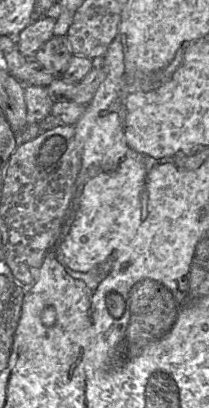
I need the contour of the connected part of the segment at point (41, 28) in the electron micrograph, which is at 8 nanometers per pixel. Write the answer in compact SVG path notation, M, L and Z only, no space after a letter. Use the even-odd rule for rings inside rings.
M57 17L35 18L16 37L17 49L26 58L34 57L37 50L53 37Z

